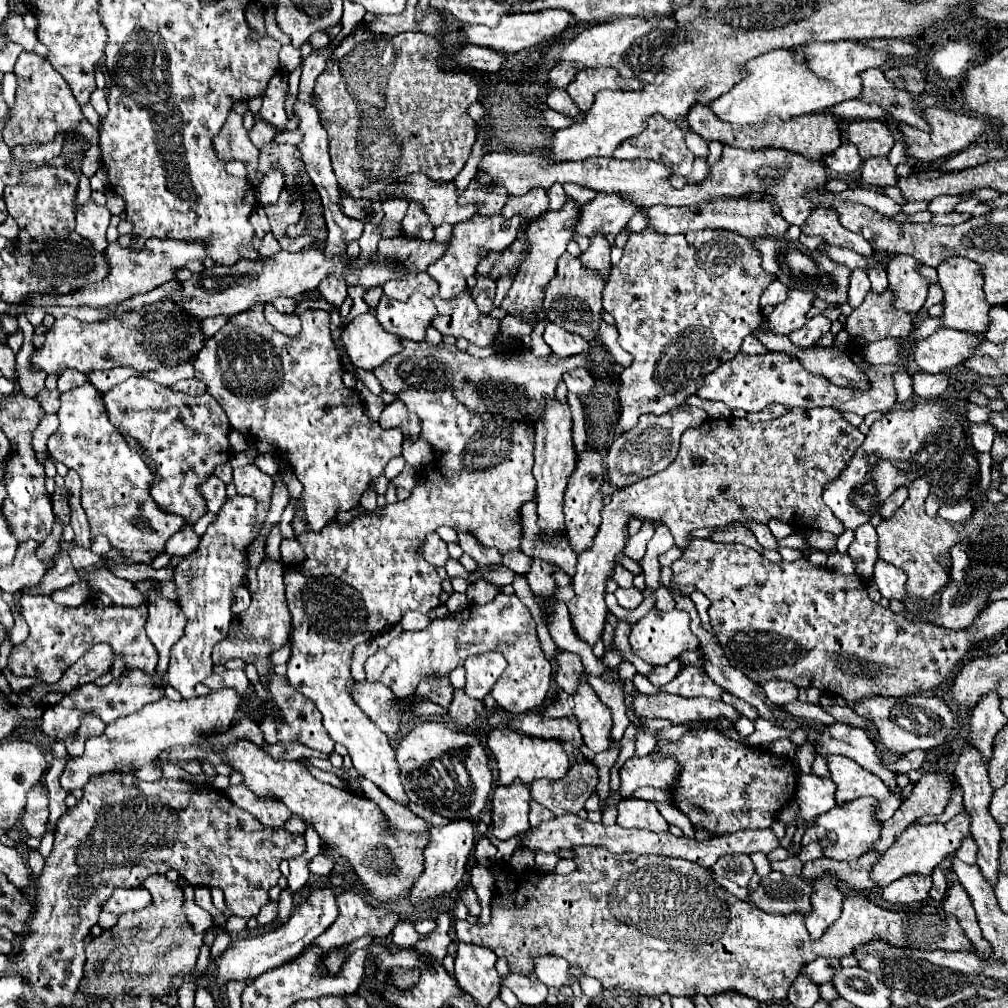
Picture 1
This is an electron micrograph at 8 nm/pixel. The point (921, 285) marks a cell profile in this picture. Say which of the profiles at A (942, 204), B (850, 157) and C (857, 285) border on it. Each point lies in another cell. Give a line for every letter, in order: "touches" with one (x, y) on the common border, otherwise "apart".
A: apart
B: apart
C: apart

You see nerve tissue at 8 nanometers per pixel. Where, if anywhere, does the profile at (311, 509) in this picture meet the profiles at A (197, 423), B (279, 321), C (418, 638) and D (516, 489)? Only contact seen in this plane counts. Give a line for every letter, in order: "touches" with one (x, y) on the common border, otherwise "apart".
A: touches (222, 408)
B: touches (277, 329)
C: apart
D: touches (314, 531)

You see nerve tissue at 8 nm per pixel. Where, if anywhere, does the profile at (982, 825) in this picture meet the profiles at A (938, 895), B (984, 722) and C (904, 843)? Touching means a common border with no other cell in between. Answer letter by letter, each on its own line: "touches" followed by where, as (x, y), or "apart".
A: apart
B: touches (978, 751)
C: touches (967, 821)

